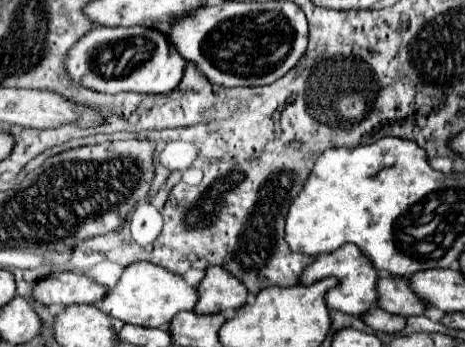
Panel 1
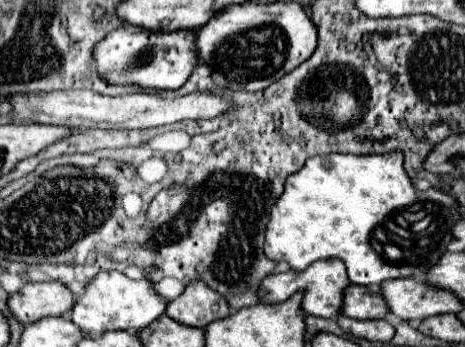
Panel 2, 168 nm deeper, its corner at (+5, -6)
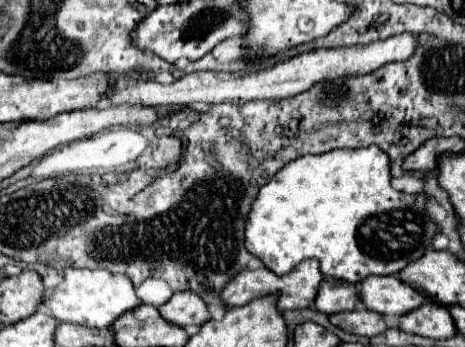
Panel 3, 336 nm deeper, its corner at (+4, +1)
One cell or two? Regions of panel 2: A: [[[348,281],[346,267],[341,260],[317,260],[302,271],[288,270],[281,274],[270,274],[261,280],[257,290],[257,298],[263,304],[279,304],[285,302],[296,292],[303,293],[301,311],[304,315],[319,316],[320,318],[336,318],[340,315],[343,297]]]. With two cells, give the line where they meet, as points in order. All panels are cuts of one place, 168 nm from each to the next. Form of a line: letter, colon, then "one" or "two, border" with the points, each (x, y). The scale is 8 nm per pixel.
A: one

